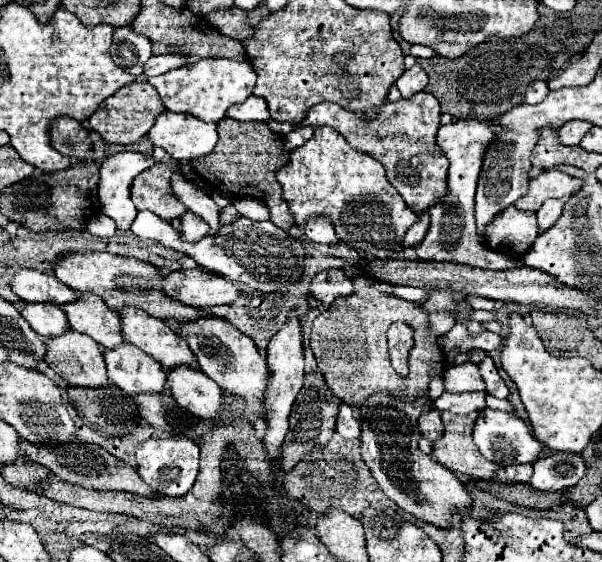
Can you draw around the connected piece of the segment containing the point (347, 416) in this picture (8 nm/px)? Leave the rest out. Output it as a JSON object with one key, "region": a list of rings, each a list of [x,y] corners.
{"region":[[[347,404],[339,406],[339,416],[337,416],[337,432],[343,438],[359,438],[361,436],[361,426],[353,416],[353,410]]]}

